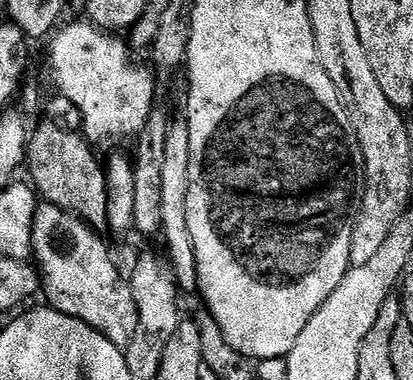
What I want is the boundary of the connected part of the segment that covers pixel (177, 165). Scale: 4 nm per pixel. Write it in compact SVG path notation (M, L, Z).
M173 123L166 138L166 159L162 173L162 239L168 243L172 256L176 259L174 271L176 286L181 293L195 293L200 286L198 262L194 254L194 238L190 238L190 226L186 223L186 194L190 194L190 134L187 123Z

